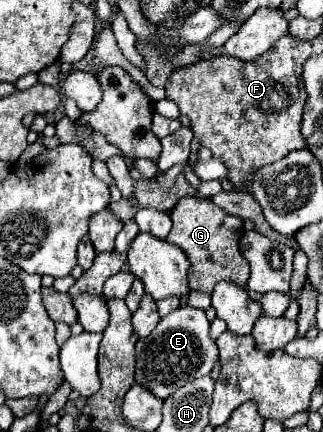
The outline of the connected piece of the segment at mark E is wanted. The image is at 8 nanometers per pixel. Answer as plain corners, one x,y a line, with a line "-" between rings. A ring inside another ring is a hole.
182,305
170,315
162,317
156,329
136,343
136,383
148,387
148,391
152,391
152,395
158,399
166,399
178,387
208,375
218,361
218,349
208,337
208,331
210,321
206,319
206,313
188,305

